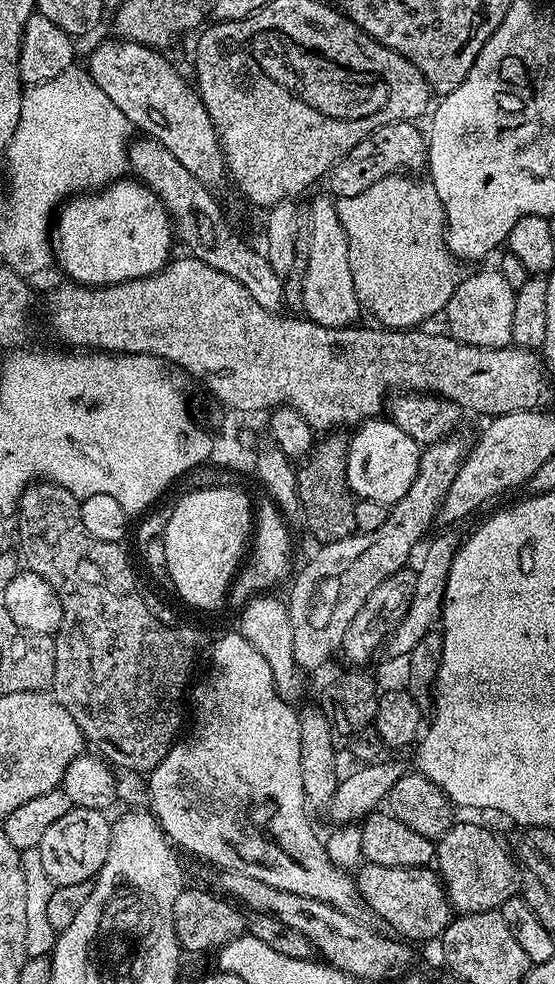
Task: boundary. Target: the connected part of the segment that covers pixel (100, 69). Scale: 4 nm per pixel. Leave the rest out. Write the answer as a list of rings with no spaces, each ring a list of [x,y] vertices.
[[[111,39],[105,44],[98,45],[89,54],[88,64],[86,63],[86,71],[98,86],[98,90],[102,90],[102,94],[106,94],[106,98],[110,98],[110,102],[114,102],[114,106],[118,106],[122,114],[126,114],[128,123],[133,129],[162,142],[162,146],[166,146],[166,150],[170,150],[170,154],[174,154],[174,158],[178,158],[178,162],[182,162],[182,166],[186,166],[186,170],[190,170],[190,174],[194,174],[198,182],[216,186],[216,183],[226,176],[224,152],[220,149],[216,128],[212,124],[206,106],[200,101],[197,89],[190,84],[188,88],[187,82],[180,77],[179,70],[164,57],[167,55],[163,51],[148,48],[145,44],[133,40]]]

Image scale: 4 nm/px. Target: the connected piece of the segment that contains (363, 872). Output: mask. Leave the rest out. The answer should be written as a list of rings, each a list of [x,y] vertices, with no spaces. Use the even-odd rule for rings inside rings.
[[[364,862],[355,873],[354,879],[367,911],[373,912],[382,923],[389,924],[397,937],[408,942],[435,941],[443,934],[450,919],[448,893],[444,890],[444,881],[431,867],[403,868]]]

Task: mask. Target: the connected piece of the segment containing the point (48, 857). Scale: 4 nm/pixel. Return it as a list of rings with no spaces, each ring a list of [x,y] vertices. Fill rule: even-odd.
[[[72,808],[42,837],[39,849],[42,854],[42,870],[56,886],[74,886],[78,882],[92,880],[106,862],[106,850],[110,850],[110,834],[113,821],[98,810]]]

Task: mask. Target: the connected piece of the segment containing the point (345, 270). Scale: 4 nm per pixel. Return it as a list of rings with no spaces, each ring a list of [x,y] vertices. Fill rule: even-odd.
[[[316,196],[308,208],[312,229],[306,232],[310,242],[310,258],[307,263],[305,290],[302,295],[303,315],[327,328],[346,328],[357,323],[362,305],[354,290],[354,278],[350,274],[348,239],[336,213],[333,197]]]

